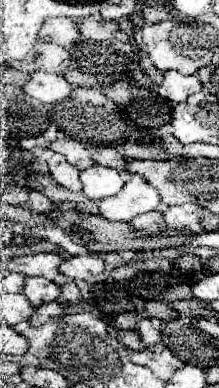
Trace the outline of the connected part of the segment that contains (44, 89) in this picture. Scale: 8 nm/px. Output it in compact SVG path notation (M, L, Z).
M35 71L31 73L29 83L25 85L29 87L31 97L37 97L45 103L55 103L61 97L67 97L73 91L73 85L63 77L63 75L55 75L55 73L43 73L43 71Z

